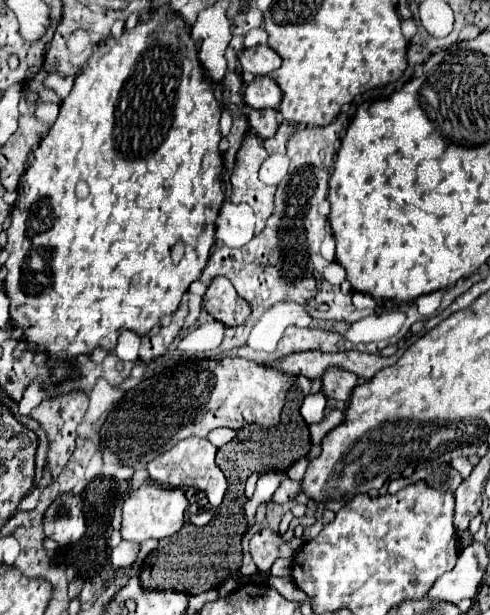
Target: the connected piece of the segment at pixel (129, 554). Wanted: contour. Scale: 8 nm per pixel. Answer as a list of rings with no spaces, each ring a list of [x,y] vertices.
[[[120,542],[120,546],[116,546],[112,550],[112,566],[114,568],[130,568],[136,558],[138,558],[138,550],[140,550],[140,544],[134,544],[134,542]]]

